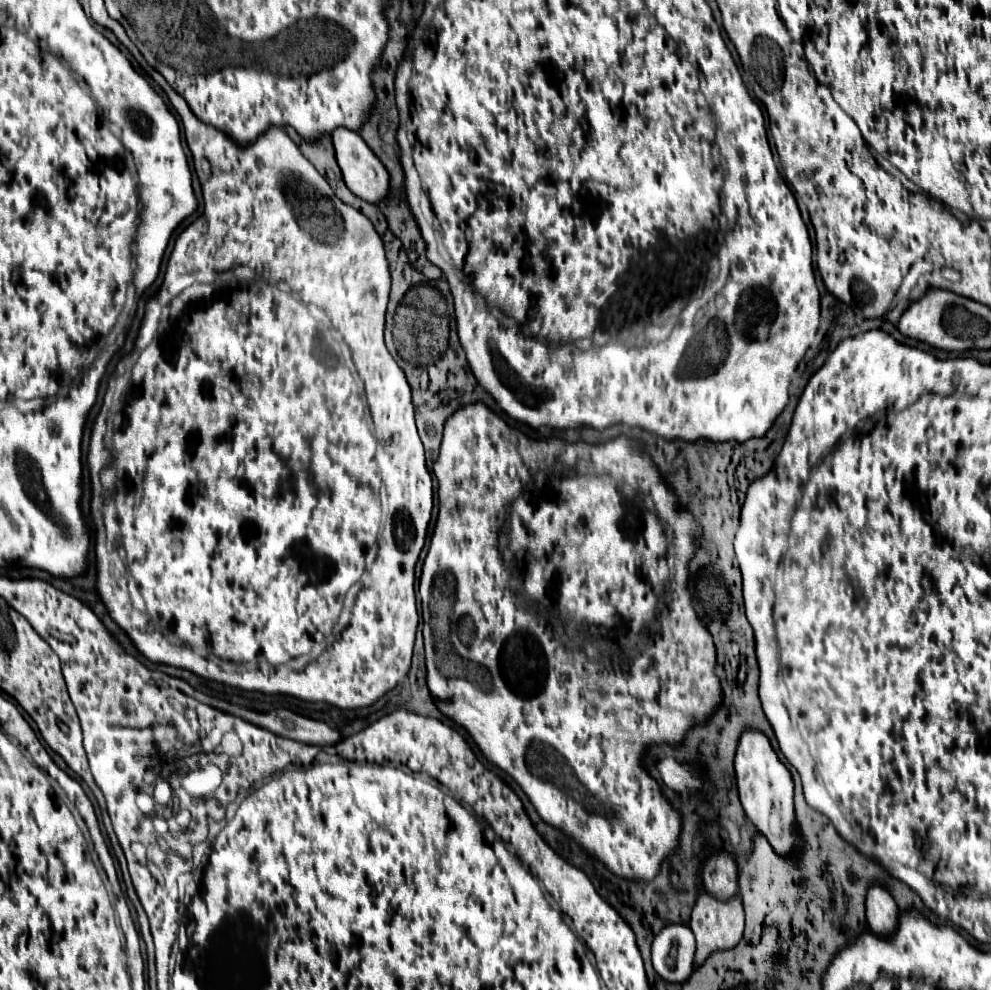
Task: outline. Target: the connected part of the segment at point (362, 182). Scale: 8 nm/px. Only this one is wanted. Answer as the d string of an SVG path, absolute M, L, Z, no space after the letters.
M340 127L332 133L332 143L334 143L334 149L336 149L338 165L342 169L342 177L346 181L348 189L356 197L360 197L368 203L374 203L374 205L380 203L384 197L388 197L388 171L384 169L380 159L372 153L372 149L364 143L364 139L358 133Z

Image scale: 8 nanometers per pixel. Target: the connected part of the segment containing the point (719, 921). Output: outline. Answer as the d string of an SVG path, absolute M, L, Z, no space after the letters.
M702 891L696 899L692 919L690 919L688 925L690 925L692 933L696 935L696 955L694 955L694 959L696 959L696 967L700 967L712 951L730 949L740 941L742 931L744 931L742 901L740 901L740 897L734 897L728 903L720 903L718 899L712 899L708 893Z

